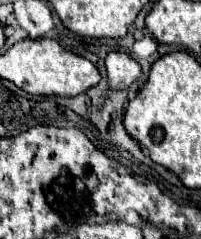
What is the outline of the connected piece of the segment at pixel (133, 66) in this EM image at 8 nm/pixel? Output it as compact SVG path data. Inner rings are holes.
M110 52L106 56L104 64L106 64L106 72L108 72L110 90L126 90L142 74L140 64L124 52Z

